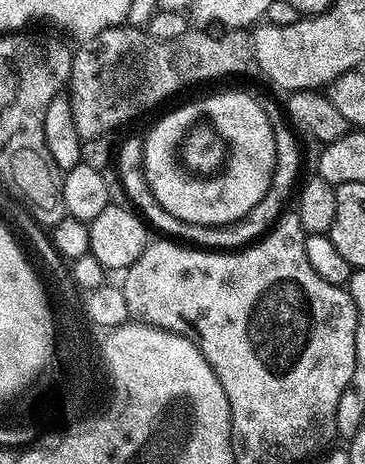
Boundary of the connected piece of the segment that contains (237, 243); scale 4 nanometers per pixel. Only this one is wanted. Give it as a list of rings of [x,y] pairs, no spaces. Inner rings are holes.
[[[270,100],[268,102],[265,101],[264,107],[276,138],[276,162],[274,163],[272,182],[268,186],[264,198],[260,198],[260,202],[256,202],[256,206],[252,206],[252,210],[248,210],[248,214],[244,214],[230,224],[193,224],[192,222],[184,222],[172,214],[162,216],[164,206],[160,206],[160,202],[156,202],[156,198],[146,181],[146,173],[142,171],[143,137],[141,135],[130,136],[122,145],[117,145],[116,166],[118,162],[118,180],[122,183],[122,188],[126,191],[127,198],[131,200],[129,203],[141,213],[145,223],[151,229],[159,228],[162,231],[159,233],[163,237],[173,238],[175,241],[185,242],[187,245],[197,246],[203,250],[241,250],[261,240],[282,219],[288,208],[286,203],[289,200],[291,203],[292,197],[296,192],[296,185],[300,180],[298,171],[302,168],[302,152],[298,149],[299,137],[294,129],[290,127],[284,115],[283,105],[279,101],[277,104],[276,101]]]

